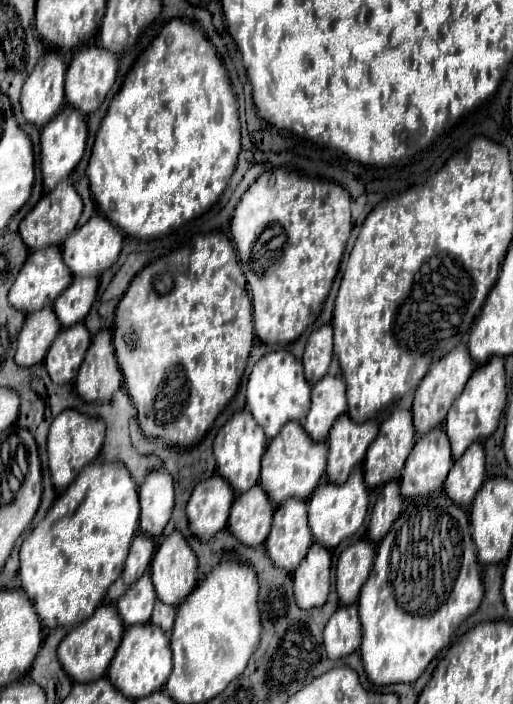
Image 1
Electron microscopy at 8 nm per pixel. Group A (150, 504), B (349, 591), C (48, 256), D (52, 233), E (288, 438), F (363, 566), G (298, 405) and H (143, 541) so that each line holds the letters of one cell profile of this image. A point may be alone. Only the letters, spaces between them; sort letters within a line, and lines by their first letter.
A
B F
C
D
E
G
H

